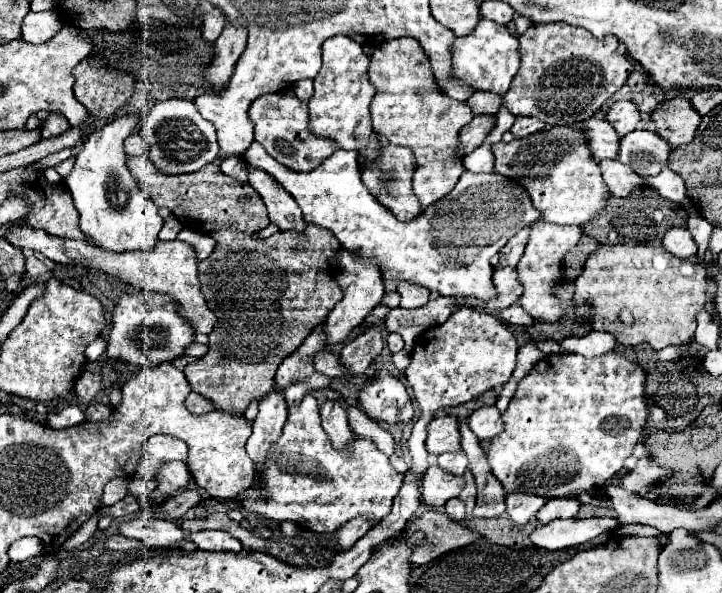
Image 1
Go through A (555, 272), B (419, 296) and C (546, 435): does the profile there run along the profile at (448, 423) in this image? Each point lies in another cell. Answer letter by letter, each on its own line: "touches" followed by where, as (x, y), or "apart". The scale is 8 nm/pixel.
A: apart
B: apart
C: apart

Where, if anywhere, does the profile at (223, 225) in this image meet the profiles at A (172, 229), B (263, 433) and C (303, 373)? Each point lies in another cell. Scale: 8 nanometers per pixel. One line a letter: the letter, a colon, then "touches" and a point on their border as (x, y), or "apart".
A: touches (178, 219)
B: touches (265, 395)
C: touches (289, 355)

